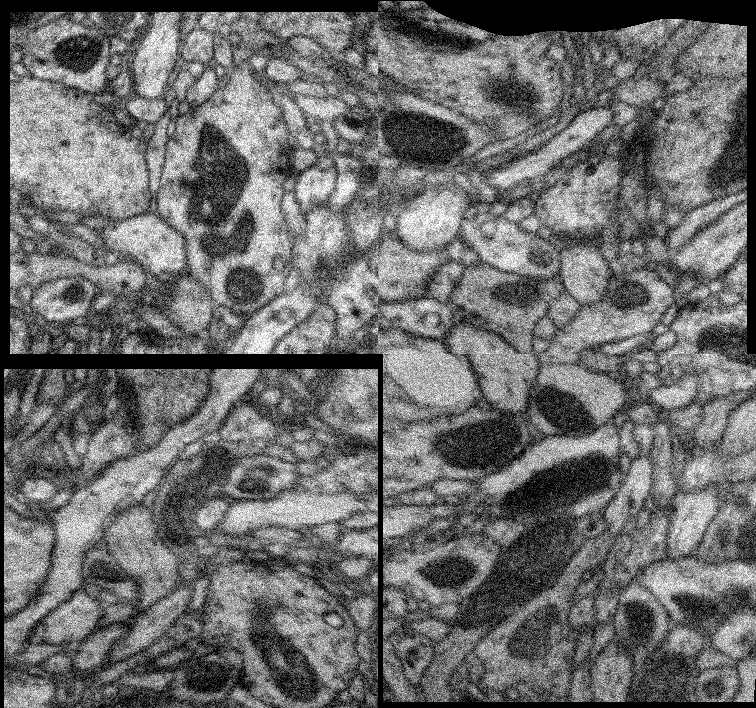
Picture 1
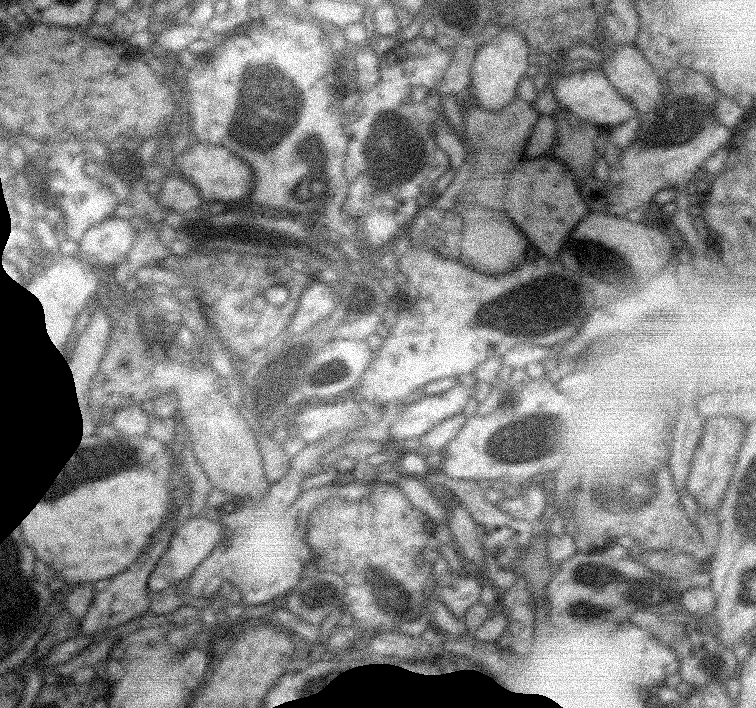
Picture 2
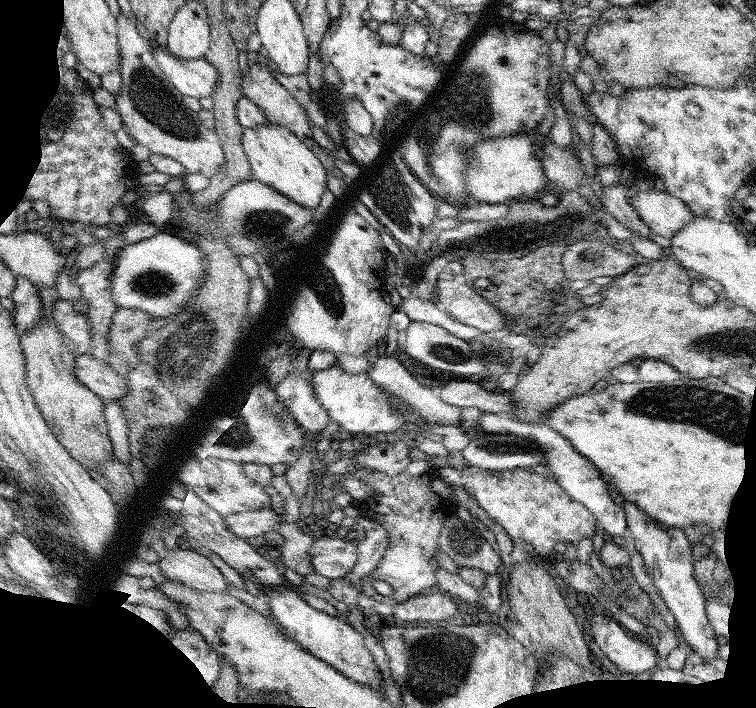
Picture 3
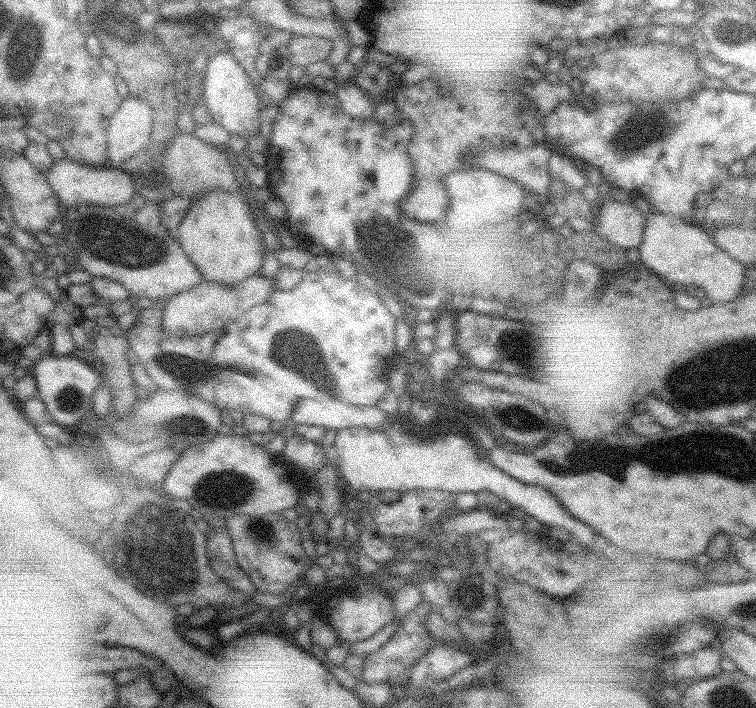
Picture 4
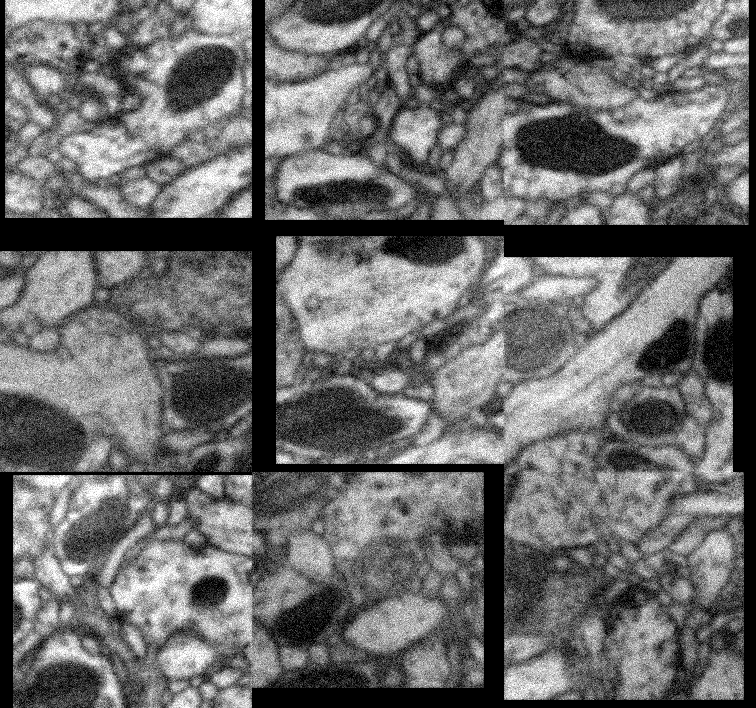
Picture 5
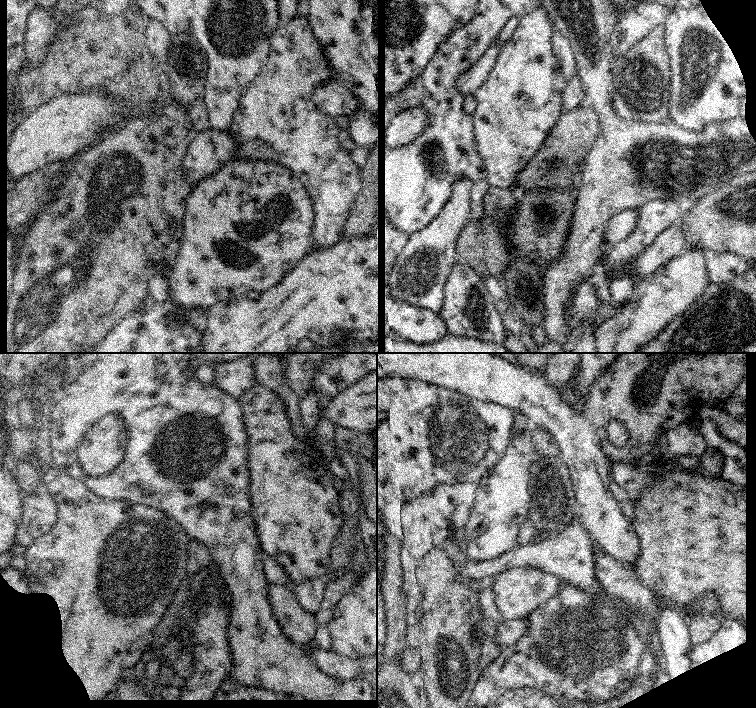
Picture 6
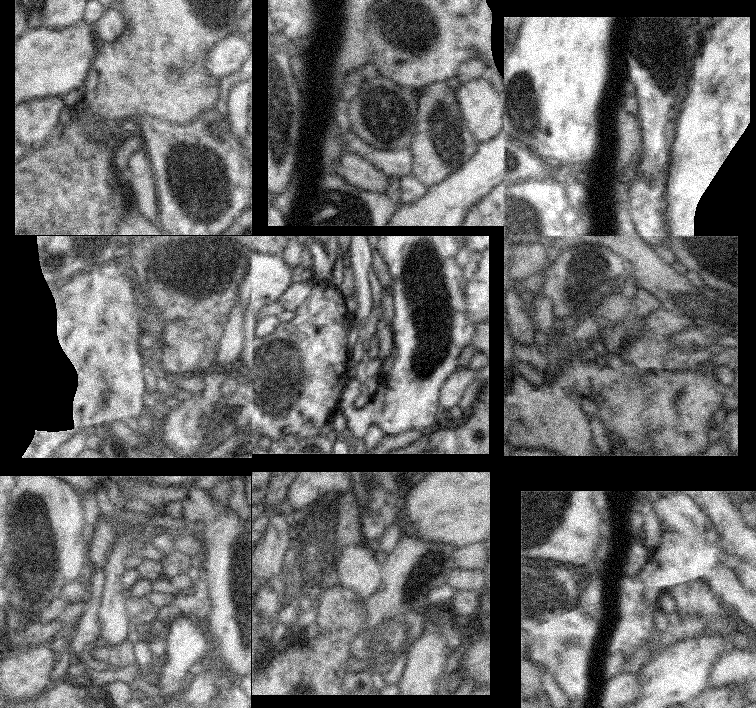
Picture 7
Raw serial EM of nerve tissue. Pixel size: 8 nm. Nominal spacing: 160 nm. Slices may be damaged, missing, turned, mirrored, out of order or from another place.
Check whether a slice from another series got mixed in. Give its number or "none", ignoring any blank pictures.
6

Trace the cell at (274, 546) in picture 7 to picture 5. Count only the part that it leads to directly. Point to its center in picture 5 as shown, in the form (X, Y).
(704, 503)

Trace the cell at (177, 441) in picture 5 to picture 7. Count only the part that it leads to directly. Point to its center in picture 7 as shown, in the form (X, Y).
(239, 101)

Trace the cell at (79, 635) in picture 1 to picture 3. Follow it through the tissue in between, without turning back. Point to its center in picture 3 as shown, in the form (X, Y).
(581, 481)

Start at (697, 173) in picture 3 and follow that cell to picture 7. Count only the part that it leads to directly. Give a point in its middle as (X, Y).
(420, 241)

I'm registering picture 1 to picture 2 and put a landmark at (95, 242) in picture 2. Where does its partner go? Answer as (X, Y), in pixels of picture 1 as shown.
(59, 295)

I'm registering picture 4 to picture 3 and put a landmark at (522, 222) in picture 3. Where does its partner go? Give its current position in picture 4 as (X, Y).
(524, 242)

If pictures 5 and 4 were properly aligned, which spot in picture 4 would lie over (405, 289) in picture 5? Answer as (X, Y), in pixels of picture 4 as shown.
(597, 491)

